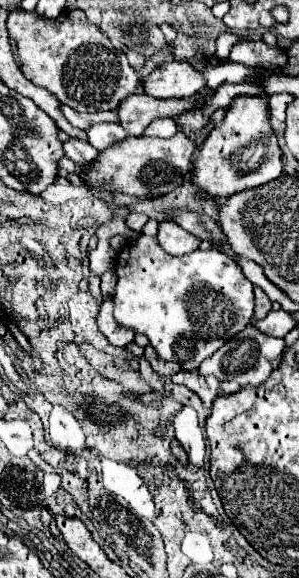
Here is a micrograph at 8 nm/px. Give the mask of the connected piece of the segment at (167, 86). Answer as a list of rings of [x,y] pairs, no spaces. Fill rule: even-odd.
[[[173,60],[147,78],[143,92],[155,98],[189,98],[205,86],[203,74],[189,60]]]

